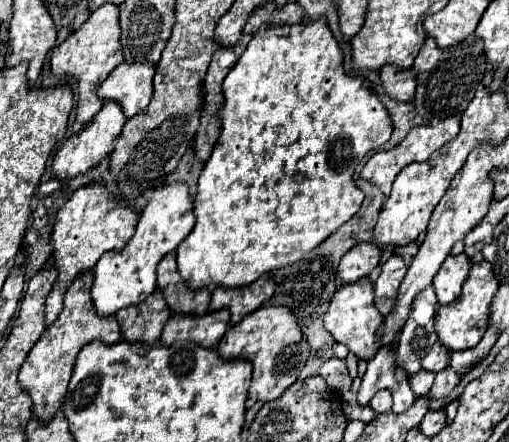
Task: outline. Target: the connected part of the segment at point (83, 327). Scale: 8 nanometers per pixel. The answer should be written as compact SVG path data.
M88 270L80 276L76 276L76 280L72 282L72 286L68 288L68 292L64 296L64 308L62 308L60 316L56 318L54 324L50 324L44 330L44 334L32 346L26 362L20 368L18 382L32 396L34 414L42 422L50 420L52 414L56 412L56 408L60 408L66 388L68 388L68 382L70 382L70 376L72 376L76 356L82 350L82 346L86 346L94 340L102 340L108 344L116 344L120 340L120 324L118 324L116 316L98 316L94 310L92 296L90 296L92 274L94 274L94 270Z

